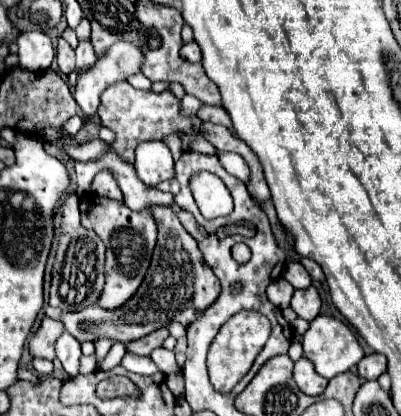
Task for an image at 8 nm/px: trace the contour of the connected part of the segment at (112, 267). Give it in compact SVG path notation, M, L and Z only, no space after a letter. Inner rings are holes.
M88 194L82 200L82 224L94 230L106 244L106 286L98 304L102 308L118 308L134 296L144 280L156 244L156 222L150 212L132 212L124 202Z

